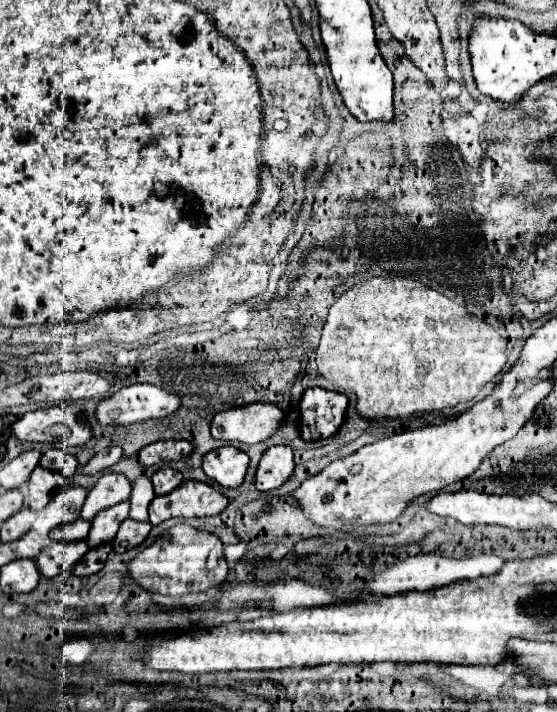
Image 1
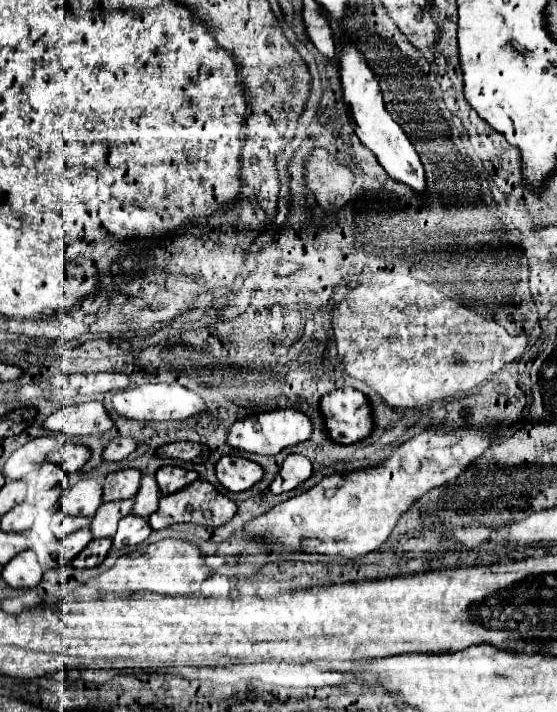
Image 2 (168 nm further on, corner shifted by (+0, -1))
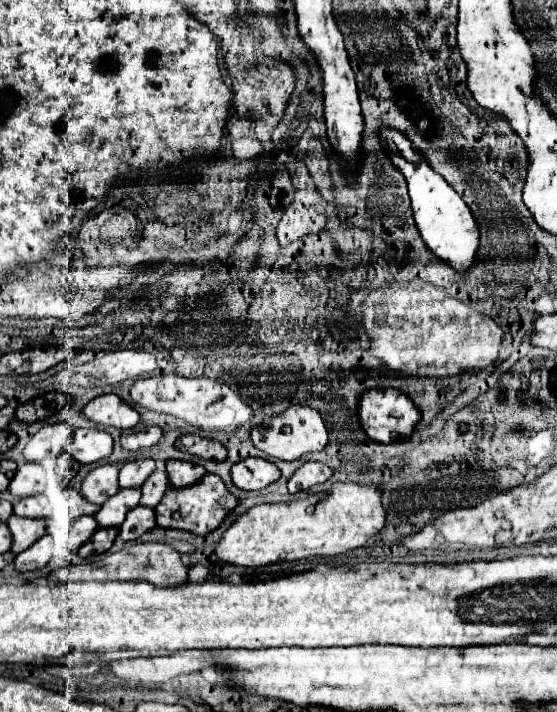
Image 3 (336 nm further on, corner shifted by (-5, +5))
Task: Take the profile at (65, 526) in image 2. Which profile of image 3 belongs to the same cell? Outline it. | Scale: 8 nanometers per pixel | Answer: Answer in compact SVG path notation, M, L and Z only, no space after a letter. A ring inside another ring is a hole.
M69 489L65 493L65 501L69 503L67 513L69 513L71 519L77 519L81 515L95 515L99 511L99 507L93 505L93 503L89 503L77 489Z

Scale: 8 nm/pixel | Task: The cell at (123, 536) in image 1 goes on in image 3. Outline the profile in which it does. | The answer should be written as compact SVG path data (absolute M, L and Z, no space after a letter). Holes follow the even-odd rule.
M135 507L133 511L129 511L127 519L123 521L123 525L119 527L119 535L125 541L131 539L139 539L143 533L151 531L155 527L155 509L153 507Z

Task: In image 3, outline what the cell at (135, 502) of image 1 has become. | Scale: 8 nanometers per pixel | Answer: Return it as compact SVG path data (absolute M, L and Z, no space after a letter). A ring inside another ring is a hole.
M161 461L155 469L155 473L147 479L147 483L141 487L143 495L141 495L141 505L147 505L147 507L155 507L165 491L169 489L169 477L167 477L167 471L165 471L165 463Z

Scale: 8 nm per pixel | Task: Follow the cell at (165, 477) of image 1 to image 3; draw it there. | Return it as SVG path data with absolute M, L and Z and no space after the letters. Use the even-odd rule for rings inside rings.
M169 459L167 473L169 473L169 481L173 487L189 487L189 485L197 483L197 479L201 479L207 471L201 465L195 465L189 461Z

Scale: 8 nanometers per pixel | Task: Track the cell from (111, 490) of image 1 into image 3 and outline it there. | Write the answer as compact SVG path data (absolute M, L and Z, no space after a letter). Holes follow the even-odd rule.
M151 457L133 459L121 467L119 483L121 487L141 487L153 471L155 471L155 459Z

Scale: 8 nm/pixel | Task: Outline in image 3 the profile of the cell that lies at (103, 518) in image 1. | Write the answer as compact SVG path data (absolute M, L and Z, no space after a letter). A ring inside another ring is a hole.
M119 489L119 493L101 505L101 511L95 515L97 523L101 527L119 527L125 521L125 515L139 505L139 497L139 489Z

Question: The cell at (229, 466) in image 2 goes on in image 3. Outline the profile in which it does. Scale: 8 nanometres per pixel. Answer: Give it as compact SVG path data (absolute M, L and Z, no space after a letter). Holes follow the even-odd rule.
M251 457L251 459L239 461L237 465L233 465L231 477L239 489L257 491L257 489L265 489L271 483L275 483L281 477L281 471L277 469L277 465L273 465L265 459Z

